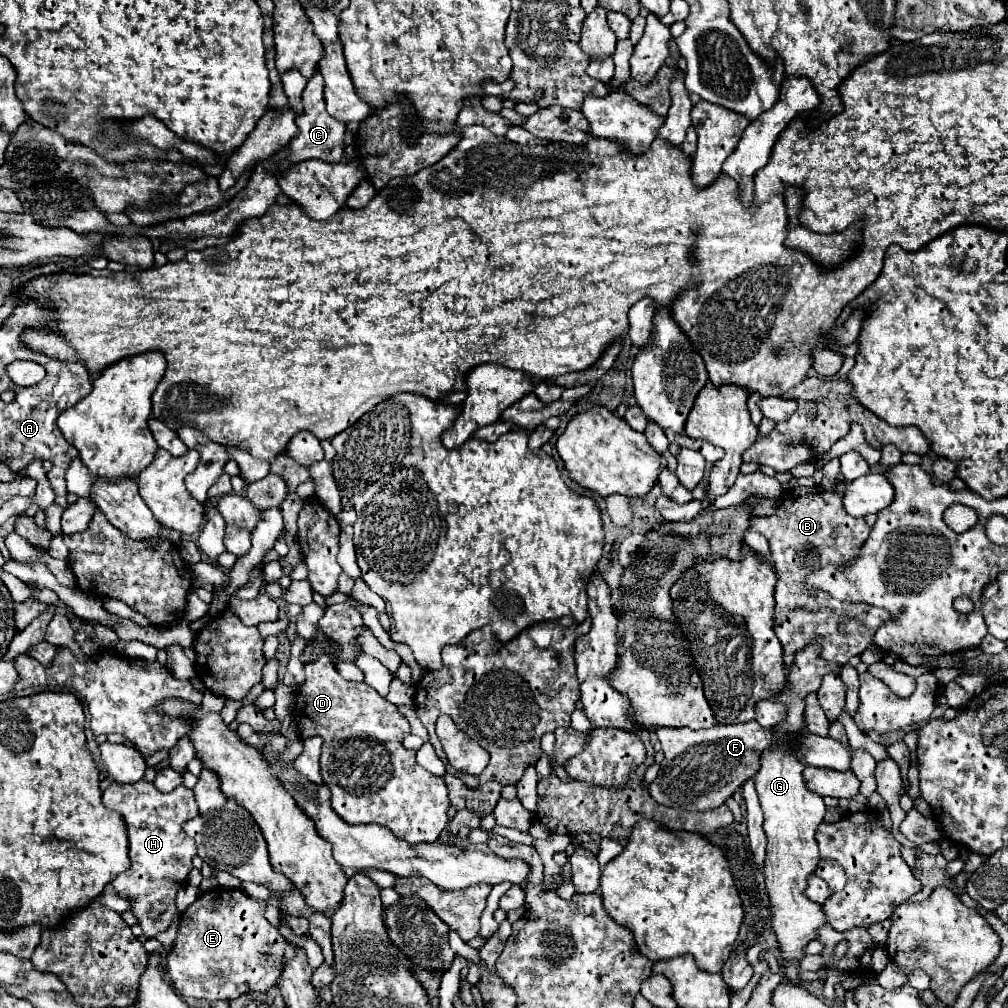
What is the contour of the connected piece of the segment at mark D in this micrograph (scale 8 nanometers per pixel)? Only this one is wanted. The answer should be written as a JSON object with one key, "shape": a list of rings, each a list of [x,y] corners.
{"shape":[[[322,654],[322,658],[304,664],[306,680],[296,696],[296,708],[294,708],[294,720],[298,724],[300,738],[312,738],[320,736],[324,740],[322,744],[322,758],[320,758],[320,770],[322,780],[332,792],[332,808],[334,812],[344,818],[348,824],[380,824],[390,828],[398,838],[404,838],[410,844],[416,842],[434,842],[438,840],[440,832],[448,824],[448,790],[440,776],[430,774],[416,762],[416,752],[406,750],[402,746],[404,736],[410,734],[408,720],[398,712],[398,706],[382,698],[374,688],[370,688],[364,682],[350,682],[344,680],[332,658],[328,654]]]}

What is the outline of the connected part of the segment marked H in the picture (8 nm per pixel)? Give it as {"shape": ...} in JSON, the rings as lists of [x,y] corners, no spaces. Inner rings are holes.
{"shape":[[[140,780],[136,784],[118,784],[112,782],[104,794],[102,794],[104,804],[110,810],[116,810],[124,816],[126,822],[126,832],[128,832],[128,856],[130,856],[130,868],[126,872],[122,872],[114,882],[112,888],[118,896],[124,896],[130,900],[130,912],[138,918],[144,934],[160,934],[166,932],[172,926],[174,916],[178,916],[178,908],[176,908],[176,894],[182,888],[182,884],[186,884],[192,866],[192,858],[196,856],[196,842],[184,834],[182,824],[192,820],[194,816],[198,816],[198,806],[194,802],[194,792],[184,788],[184,786],[176,786],[172,792],[162,794],[154,788],[152,782]]]}

